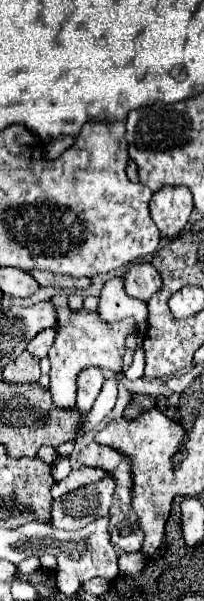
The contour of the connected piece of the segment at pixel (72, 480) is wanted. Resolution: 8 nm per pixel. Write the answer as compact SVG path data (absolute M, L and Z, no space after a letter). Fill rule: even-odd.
M80 467L80 469L74 469L66 479L62 481L56 481L52 485L52 497L60 497L68 491L74 491L78 487L84 487L88 483L94 483L94 481L100 481L106 473L102 469L92 469L92 467Z

